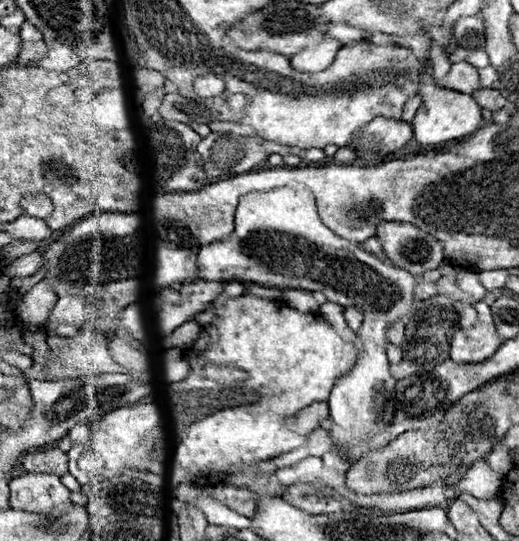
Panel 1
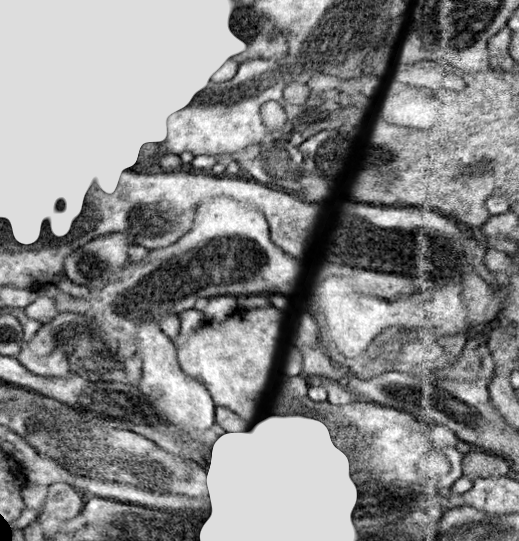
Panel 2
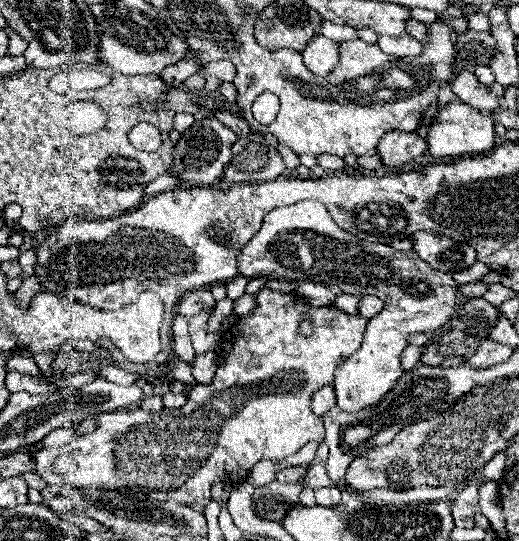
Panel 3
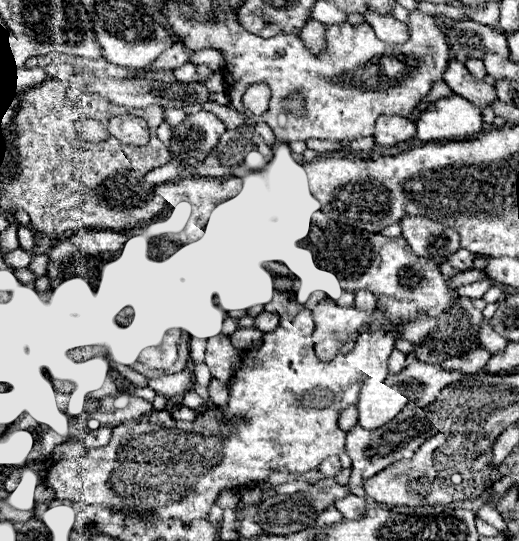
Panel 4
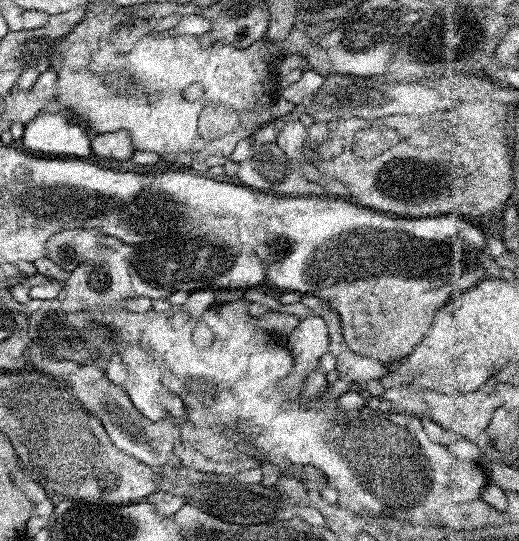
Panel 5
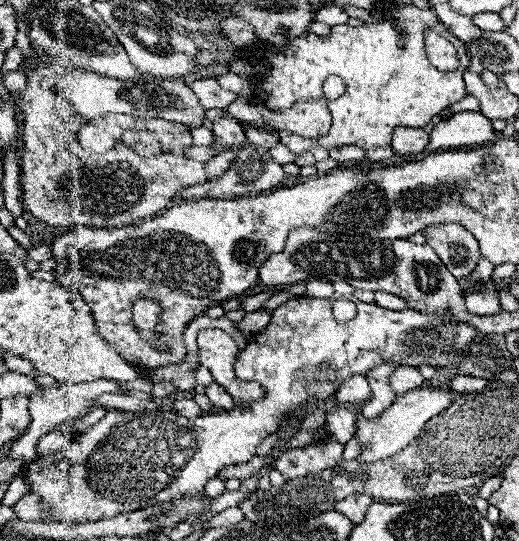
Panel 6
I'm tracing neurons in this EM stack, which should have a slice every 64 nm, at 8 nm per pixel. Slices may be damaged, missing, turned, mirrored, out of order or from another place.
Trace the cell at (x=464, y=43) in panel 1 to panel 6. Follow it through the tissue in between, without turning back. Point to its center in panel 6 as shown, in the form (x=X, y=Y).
(x=497, y=51)

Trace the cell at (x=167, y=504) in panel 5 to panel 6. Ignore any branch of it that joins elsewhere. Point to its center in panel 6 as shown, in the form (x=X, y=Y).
(x=355, y=507)

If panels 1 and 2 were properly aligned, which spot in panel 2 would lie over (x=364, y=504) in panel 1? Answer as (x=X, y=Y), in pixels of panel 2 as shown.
(x=196, y=505)

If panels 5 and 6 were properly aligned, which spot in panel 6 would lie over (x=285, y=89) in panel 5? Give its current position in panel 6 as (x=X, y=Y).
(x=233, y=92)

